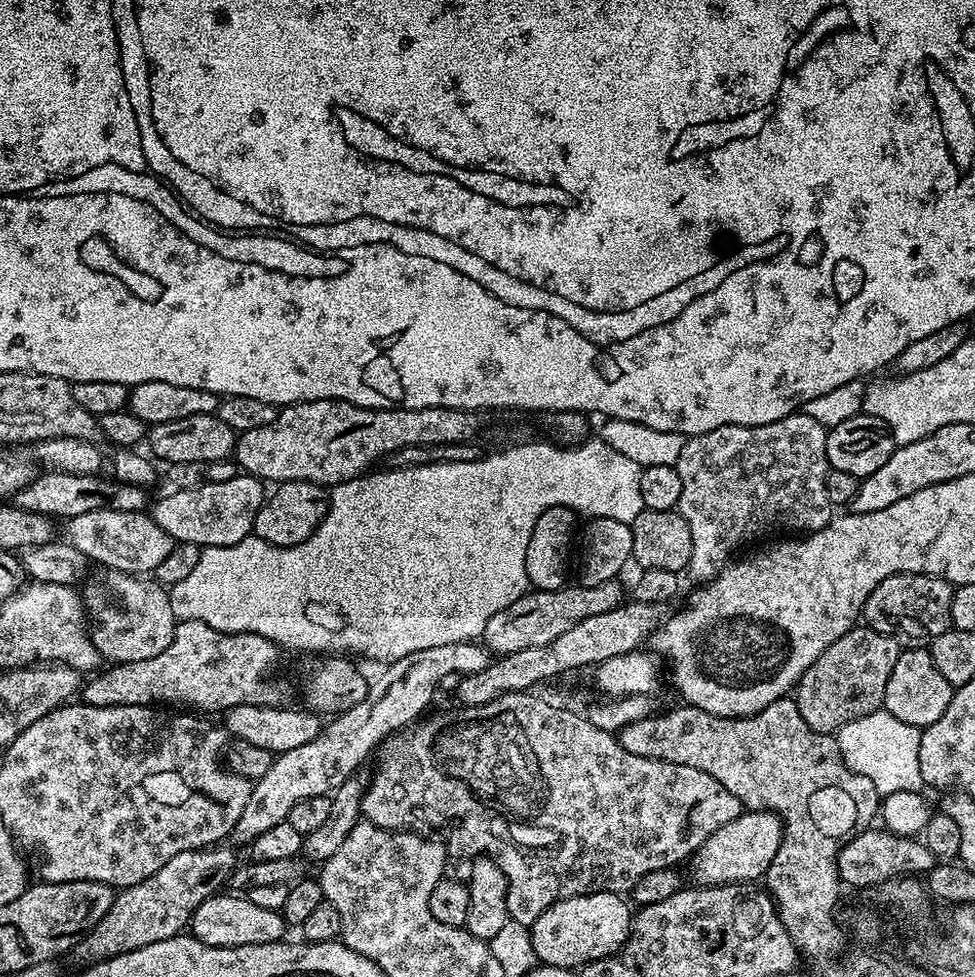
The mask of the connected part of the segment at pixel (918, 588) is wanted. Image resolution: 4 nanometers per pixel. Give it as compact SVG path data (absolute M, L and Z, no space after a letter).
M899 572L874 586L870 590L870 598L866 598L862 620L865 625L883 629L884 616L893 620L908 636L913 636L913 641L924 642L933 636L946 634L952 627L953 585L947 580L937 576L927 576L921 572Z

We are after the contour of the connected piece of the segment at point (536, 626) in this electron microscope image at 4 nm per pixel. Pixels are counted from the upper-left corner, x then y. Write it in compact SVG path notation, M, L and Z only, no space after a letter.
M619 579L599 583L598 586L565 586L549 592L529 590L518 602L510 602L506 610L498 610L490 622L486 622L482 643L489 653L497 657L513 654L518 650L527 650L534 646L545 646L554 638L563 634L570 626L578 626L582 618L591 618L594 614L604 614L625 603L626 588Z

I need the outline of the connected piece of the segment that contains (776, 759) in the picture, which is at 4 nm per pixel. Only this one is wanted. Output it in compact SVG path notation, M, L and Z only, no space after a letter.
M792 698L770 702L770 706L752 716L715 716L691 706L681 707L665 716L653 714L625 724L618 732L620 744L632 754L642 754L642 758L694 766L722 782L722 786L726 786L726 790L730 790L745 809L776 813L784 826L784 841L780 845L788 848L788 852L796 848L796 852L792 852L792 856L796 856L792 864L808 868L808 872L796 872L796 880L820 880L820 872L824 872L824 884L832 888L832 854L839 854L844 843L853 836L868 831L877 819L882 803L874 782L848 769L835 735L810 730L806 718L798 714L798 706Z

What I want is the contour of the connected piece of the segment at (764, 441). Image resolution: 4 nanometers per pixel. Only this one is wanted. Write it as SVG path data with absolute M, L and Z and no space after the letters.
M803 410L778 422L758 426L727 424L706 434L687 437L675 468L678 478L682 478L678 511L682 518L686 518L686 526L690 526L690 538L694 538L687 571L692 572L694 579L700 580L696 582L711 580L737 555L735 552L743 544L758 539L768 524L772 528L789 528L792 534L817 532L828 525L834 515L834 506L826 494L826 478L830 471L826 458L827 437L828 428Z

